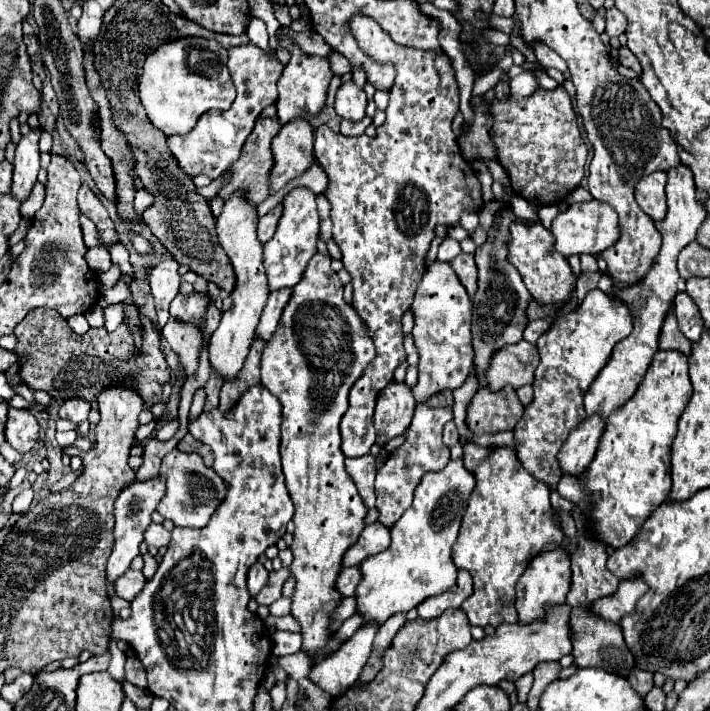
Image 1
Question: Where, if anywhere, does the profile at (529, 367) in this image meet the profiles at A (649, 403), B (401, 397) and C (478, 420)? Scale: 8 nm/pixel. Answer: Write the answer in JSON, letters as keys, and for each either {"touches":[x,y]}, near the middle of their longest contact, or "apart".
{"A":"apart","B":"apart","C":{"touches":[499,389]}}

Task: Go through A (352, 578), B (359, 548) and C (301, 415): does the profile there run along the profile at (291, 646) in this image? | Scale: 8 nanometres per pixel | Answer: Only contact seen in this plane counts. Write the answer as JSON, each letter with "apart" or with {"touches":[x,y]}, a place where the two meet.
{"A":"apart","B":"apart","C":{"touches":[302,639]}}

